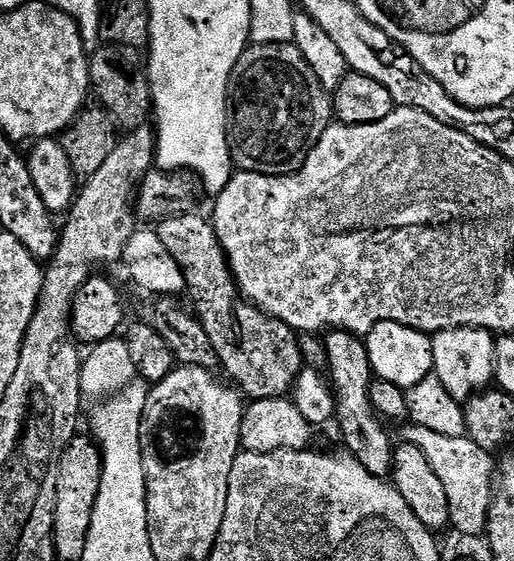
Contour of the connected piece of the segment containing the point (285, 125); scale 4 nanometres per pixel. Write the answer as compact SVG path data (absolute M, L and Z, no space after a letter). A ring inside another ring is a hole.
M279 57L261 59L241 75L230 77L227 110L234 168L260 175L298 171L335 119L330 92L323 89L315 73L301 73Z

